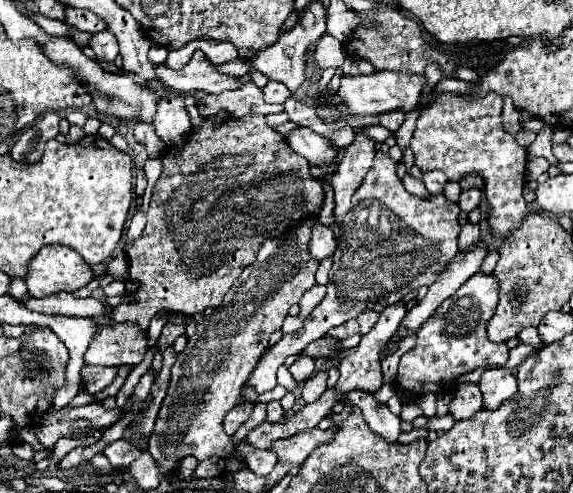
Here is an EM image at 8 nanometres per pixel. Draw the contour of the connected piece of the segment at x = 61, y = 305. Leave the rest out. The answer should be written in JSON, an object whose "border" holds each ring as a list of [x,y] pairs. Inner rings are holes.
{"border":[[[71,293],[49,295],[43,299],[27,299],[21,301],[29,311],[45,313],[45,315],[67,315],[67,317],[105,317],[107,305],[99,299],[75,299]]]}

